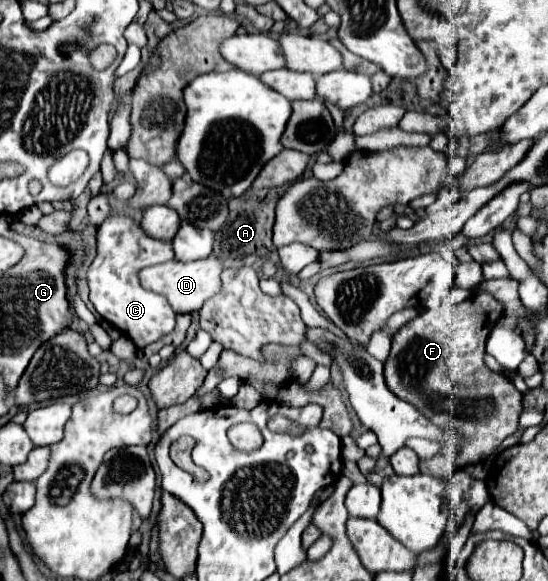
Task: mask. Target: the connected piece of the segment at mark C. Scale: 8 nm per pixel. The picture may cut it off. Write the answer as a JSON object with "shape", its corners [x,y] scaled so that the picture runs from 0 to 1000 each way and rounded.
{"shape":[[[203,368],[177,392],[177,437],[159,465],[162,475],[162,516],[173,534],[199,558],[214,561],[250,599],[305,578],[319,565],[319,537],[305,513],[272,499],[261,499],[254,468],[268,458],[316,448],[312,417],[294,417],[261,399],[261,392],[235,368]]]}

